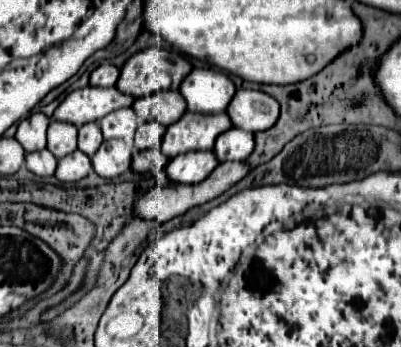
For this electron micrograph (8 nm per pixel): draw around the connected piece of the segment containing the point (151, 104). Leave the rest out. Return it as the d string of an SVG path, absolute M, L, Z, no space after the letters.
M167 89L167 91L157 91L149 97L137 99L133 103L133 109L141 117L141 121L155 119L167 127L187 111L187 103L179 91Z

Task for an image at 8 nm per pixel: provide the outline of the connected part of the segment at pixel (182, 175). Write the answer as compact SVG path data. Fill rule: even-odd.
M189 151L171 159L165 171L175 183L201 183L217 165L219 161L213 151Z

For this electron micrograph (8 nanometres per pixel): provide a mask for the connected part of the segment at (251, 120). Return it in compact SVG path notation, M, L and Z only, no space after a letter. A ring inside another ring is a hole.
M239 89L235 93L235 97L231 99L229 107L227 107L227 113L233 121L235 127L239 129L247 129L251 133L257 133L257 131L267 131L279 117L279 103L269 97L267 93L263 91L253 91L253 89ZM255 101L263 101L271 107L269 113L261 113L253 107Z

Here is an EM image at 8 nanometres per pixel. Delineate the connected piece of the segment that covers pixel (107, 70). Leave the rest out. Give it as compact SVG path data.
M101 65L91 73L91 85L101 87L113 87L119 79L119 67L115 65Z

